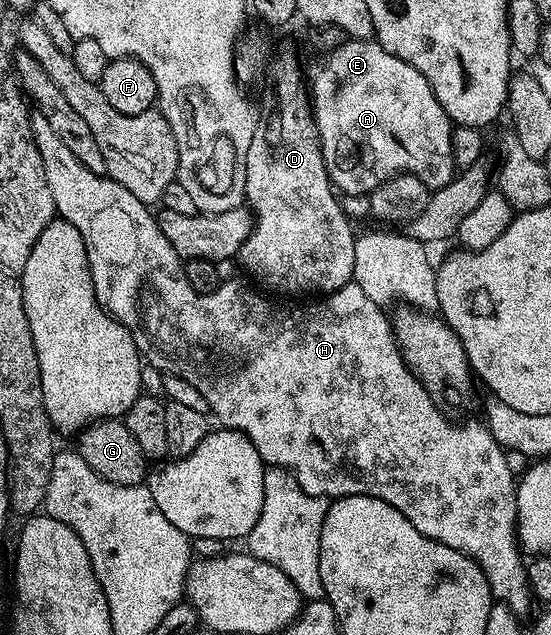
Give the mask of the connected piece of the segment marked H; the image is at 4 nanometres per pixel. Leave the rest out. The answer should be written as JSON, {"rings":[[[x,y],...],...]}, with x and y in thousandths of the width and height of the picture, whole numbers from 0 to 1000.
{"rings":[[[65,175],[56,180],[56,187],[58,217],[76,244],[76,263],[83,276],[83,288],[91,288],[91,307],[98,307],[102,334],[114,346],[134,351],[134,357],[142,357],[142,370],[149,370],[149,383],[156,383],[156,408],[163,420],[174,469],[211,504],[225,510],[229,521],[236,521],[249,553],[267,573],[278,575],[299,591],[328,594],[338,597],[338,603],[359,609],[367,628],[374,628],[383,655],[390,661],[394,657],[399,661],[394,665],[405,674],[428,676],[434,682],[443,682],[446,691],[461,698],[481,734],[521,739],[530,746],[530,753],[548,767],[548,773],[555,773],[563,781],[608,786],[662,776],[693,786],[708,792],[708,798],[730,805],[730,811],[737,811],[737,817],[751,824],[751,830],[768,846],[779,846],[809,861],[833,865],[837,871],[858,877],[871,890],[871,898],[878,901],[886,923],[893,928],[895,942],[906,951],[922,953],[938,969],[951,969],[951,964],[969,953],[967,937],[958,928],[955,883],[953,879],[944,879],[944,858],[936,854],[938,753],[933,745],[929,751],[929,739],[922,734],[924,715],[902,698],[897,685],[889,685],[884,668],[866,661],[868,665],[842,663],[837,669],[826,669],[799,652],[797,641],[784,633],[789,631],[786,620],[771,616],[770,605],[750,591],[740,573],[735,572],[733,561],[719,543],[719,531],[711,524],[706,494],[691,482],[682,480],[679,471],[672,471],[672,465],[657,458],[657,452],[650,452],[644,446],[630,449],[579,471],[561,472],[566,474],[561,480],[514,480],[508,474],[492,474],[490,469],[463,461],[454,450],[441,449],[436,443],[408,441],[383,458],[356,457],[338,439],[334,411],[316,395],[316,389],[309,389],[301,370],[294,370],[283,350],[283,335],[270,324],[243,313],[243,307],[236,307],[229,294],[221,294],[201,279],[149,263],[149,257],[142,257],[142,250],[134,250],[134,243],[120,233],[120,225],[113,225],[113,217],[91,202],[83,181]]]}

